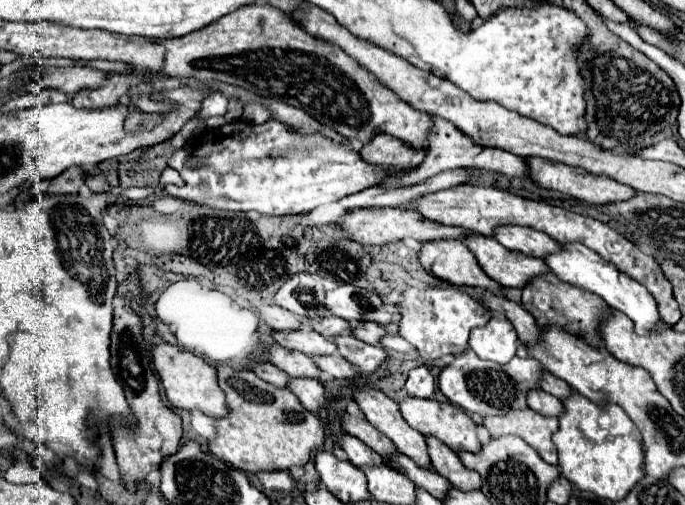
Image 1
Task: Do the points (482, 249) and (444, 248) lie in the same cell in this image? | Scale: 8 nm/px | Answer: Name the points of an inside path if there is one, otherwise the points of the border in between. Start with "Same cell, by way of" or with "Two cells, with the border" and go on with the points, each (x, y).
Two cells, with the border (462, 240), (469, 248), (469, 251), (473, 253), (475, 259), (477, 259), (479, 267), (493, 281), (501, 285), (502, 288)

